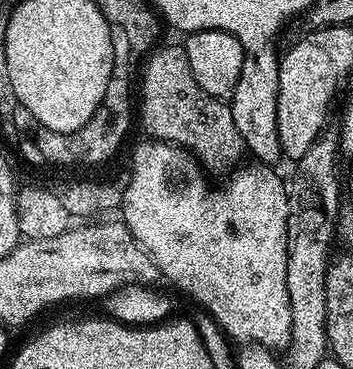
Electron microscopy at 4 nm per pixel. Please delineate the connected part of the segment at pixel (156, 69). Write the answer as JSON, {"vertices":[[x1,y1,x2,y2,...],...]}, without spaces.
{"vertices":[[179,43,169,48,157,47,142,65,144,77,140,80,140,96,144,101,138,104,138,120,144,123,147,135,165,144,187,148,209,173,235,169,246,156,246,149,238,126,234,126,232,105,215,100,198,86,194,74,190,74,190,62,183,47]]}

